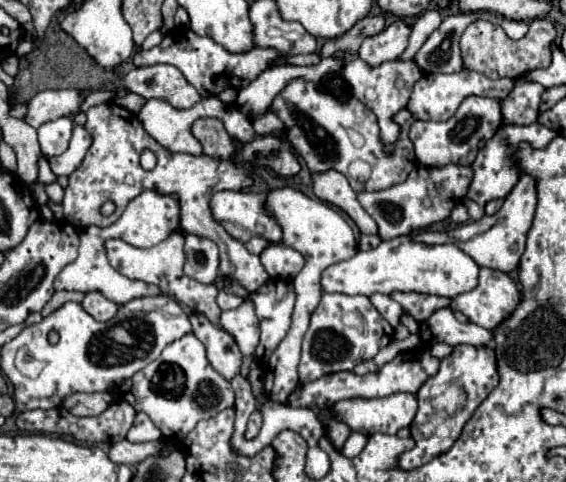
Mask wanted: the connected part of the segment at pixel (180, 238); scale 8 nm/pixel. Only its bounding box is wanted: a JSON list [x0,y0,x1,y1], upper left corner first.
[105,231,221,327]

